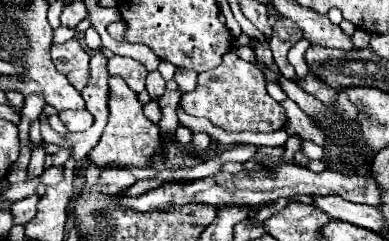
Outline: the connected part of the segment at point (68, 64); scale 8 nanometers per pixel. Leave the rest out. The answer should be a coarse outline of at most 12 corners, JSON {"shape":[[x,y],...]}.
{"shape":[[78,40],[52,46],[52,62],[76,90],[90,82],[90,54]]}

